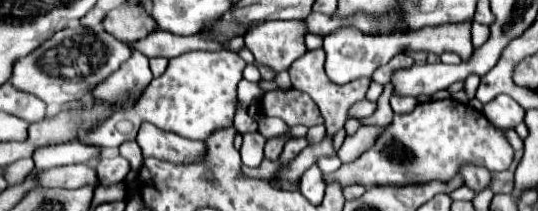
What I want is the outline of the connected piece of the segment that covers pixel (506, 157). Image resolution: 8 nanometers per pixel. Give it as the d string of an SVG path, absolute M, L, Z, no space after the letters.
M431 100L417 104L411 114L395 116L389 128L377 138L375 146L355 162L343 164L333 174L323 174L325 184L337 182L341 186L361 184L365 188L375 184L419 184L431 180L451 180L461 162L485 166L491 172L507 170L513 160L513 148L505 130L493 126L481 112L457 100Z

